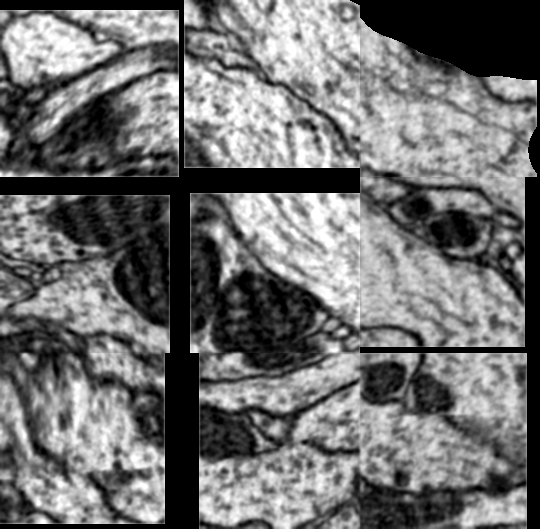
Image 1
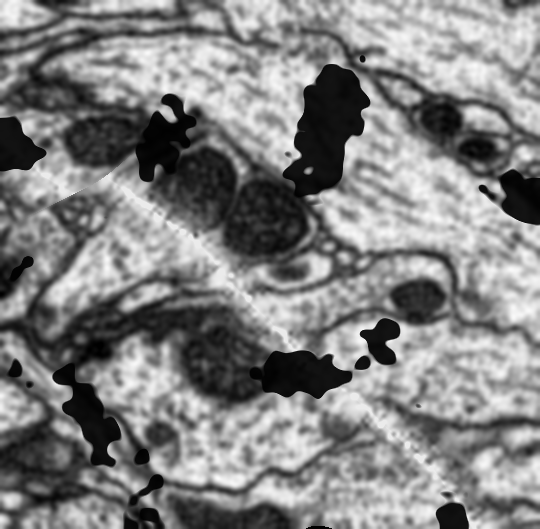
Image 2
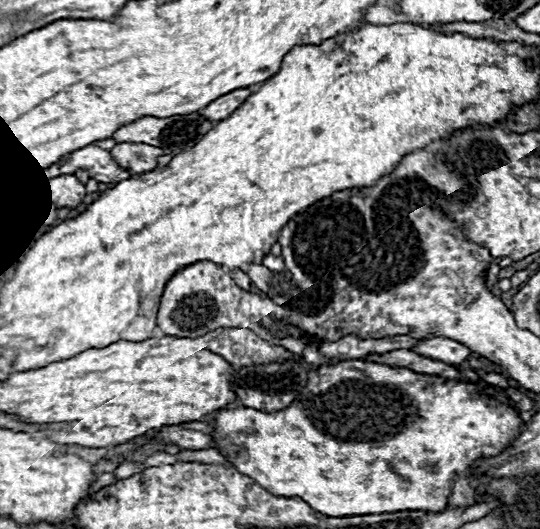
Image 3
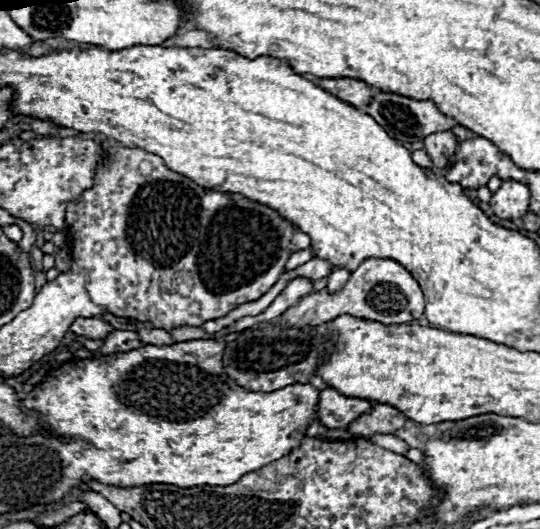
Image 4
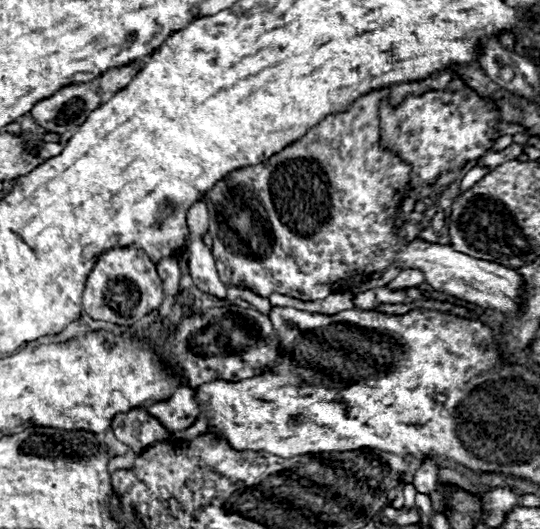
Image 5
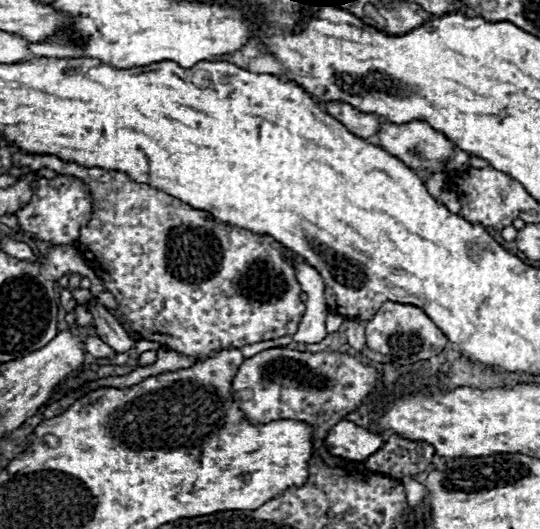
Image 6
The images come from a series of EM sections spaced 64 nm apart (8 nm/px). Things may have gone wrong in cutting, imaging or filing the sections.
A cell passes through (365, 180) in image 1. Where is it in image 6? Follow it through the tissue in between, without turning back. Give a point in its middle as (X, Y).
(361, 125)

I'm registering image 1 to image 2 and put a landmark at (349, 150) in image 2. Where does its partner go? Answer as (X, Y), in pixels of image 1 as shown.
(358, 256)

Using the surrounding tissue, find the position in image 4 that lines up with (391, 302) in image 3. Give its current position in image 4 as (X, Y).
(141, 282)

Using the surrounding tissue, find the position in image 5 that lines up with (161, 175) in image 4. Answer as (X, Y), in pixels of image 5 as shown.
(300, 146)

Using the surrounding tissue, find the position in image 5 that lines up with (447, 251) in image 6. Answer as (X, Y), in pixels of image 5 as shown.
(60, 200)

